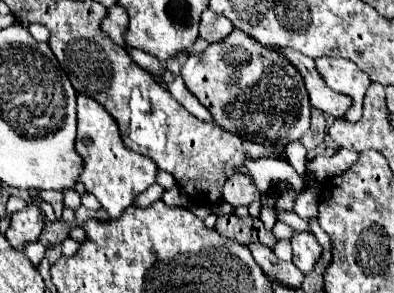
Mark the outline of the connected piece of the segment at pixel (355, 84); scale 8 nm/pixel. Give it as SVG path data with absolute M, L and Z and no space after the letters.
M316 58L316 70L320 72L322 80L336 92L352 96L353 105L343 116L348 122L357 122L362 117L362 105L366 88L370 84L370 78L352 62L346 58Z

